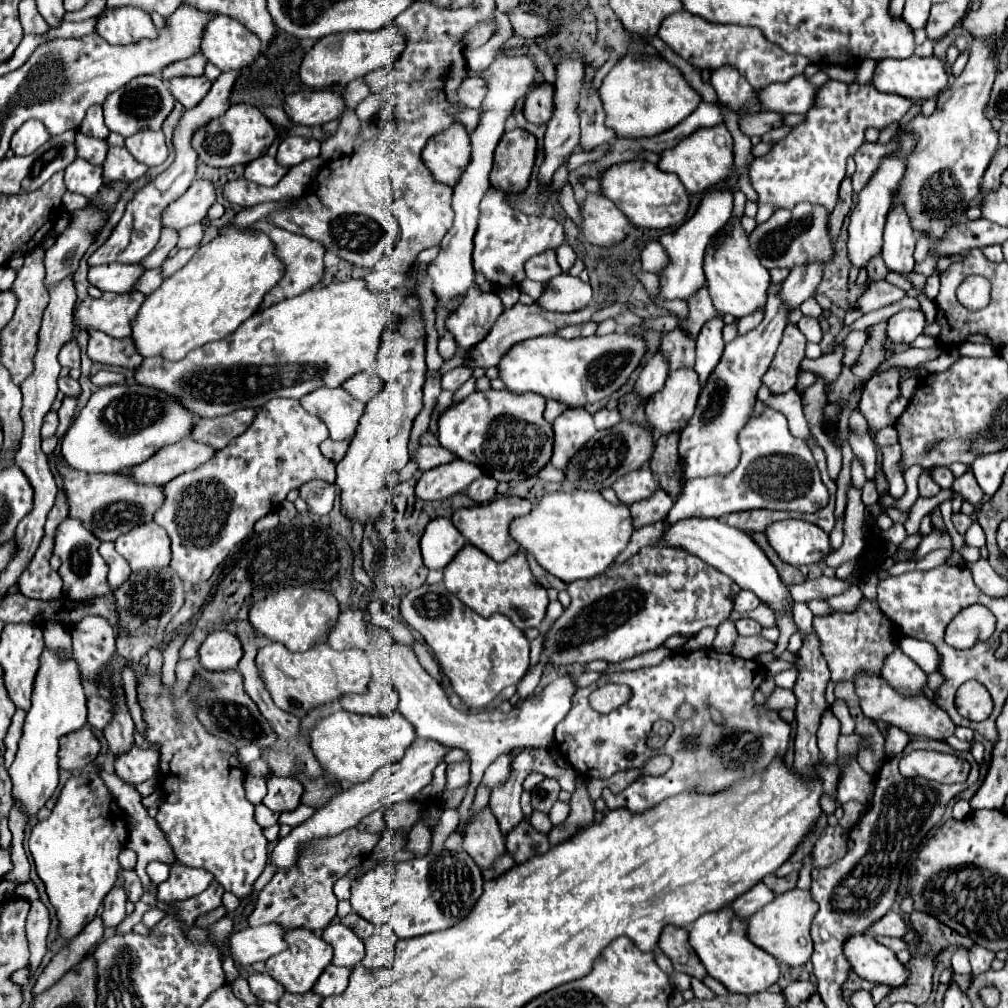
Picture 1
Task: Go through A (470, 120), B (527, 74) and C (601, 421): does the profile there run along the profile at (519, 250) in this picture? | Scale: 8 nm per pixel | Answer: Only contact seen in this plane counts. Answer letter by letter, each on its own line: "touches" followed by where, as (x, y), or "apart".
A: apart
B: touches (477, 229)
C: apart

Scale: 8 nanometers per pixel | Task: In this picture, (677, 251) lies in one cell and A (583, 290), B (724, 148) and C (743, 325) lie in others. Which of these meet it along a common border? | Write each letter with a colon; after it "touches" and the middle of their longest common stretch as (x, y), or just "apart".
A: apart
B: touches (712, 190)
C: apart

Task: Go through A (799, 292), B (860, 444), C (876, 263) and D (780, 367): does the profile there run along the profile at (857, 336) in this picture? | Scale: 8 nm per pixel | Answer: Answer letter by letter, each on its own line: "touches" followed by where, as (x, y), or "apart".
A: apart
B: apart
C: apart
D: apart

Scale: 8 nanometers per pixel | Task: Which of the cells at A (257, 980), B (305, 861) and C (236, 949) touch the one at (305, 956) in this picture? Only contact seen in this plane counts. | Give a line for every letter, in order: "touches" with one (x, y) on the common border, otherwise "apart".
A: touches (276, 980)
B: touches (304, 927)
C: touches (282, 950)

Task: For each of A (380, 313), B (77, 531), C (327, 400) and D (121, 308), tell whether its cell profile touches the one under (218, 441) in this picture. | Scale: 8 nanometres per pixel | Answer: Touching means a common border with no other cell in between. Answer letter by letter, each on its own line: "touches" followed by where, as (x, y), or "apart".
A: touches (227, 413)
B: apart
C: apart
D: apart

